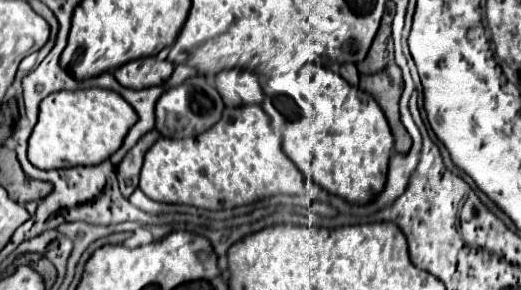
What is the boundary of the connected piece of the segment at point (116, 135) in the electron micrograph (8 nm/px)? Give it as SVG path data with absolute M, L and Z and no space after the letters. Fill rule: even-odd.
M89 88L49 94L41 102L39 122L29 138L29 162L41 170L101 164L121 148L123 138L135 122L137 112L113 90Z

